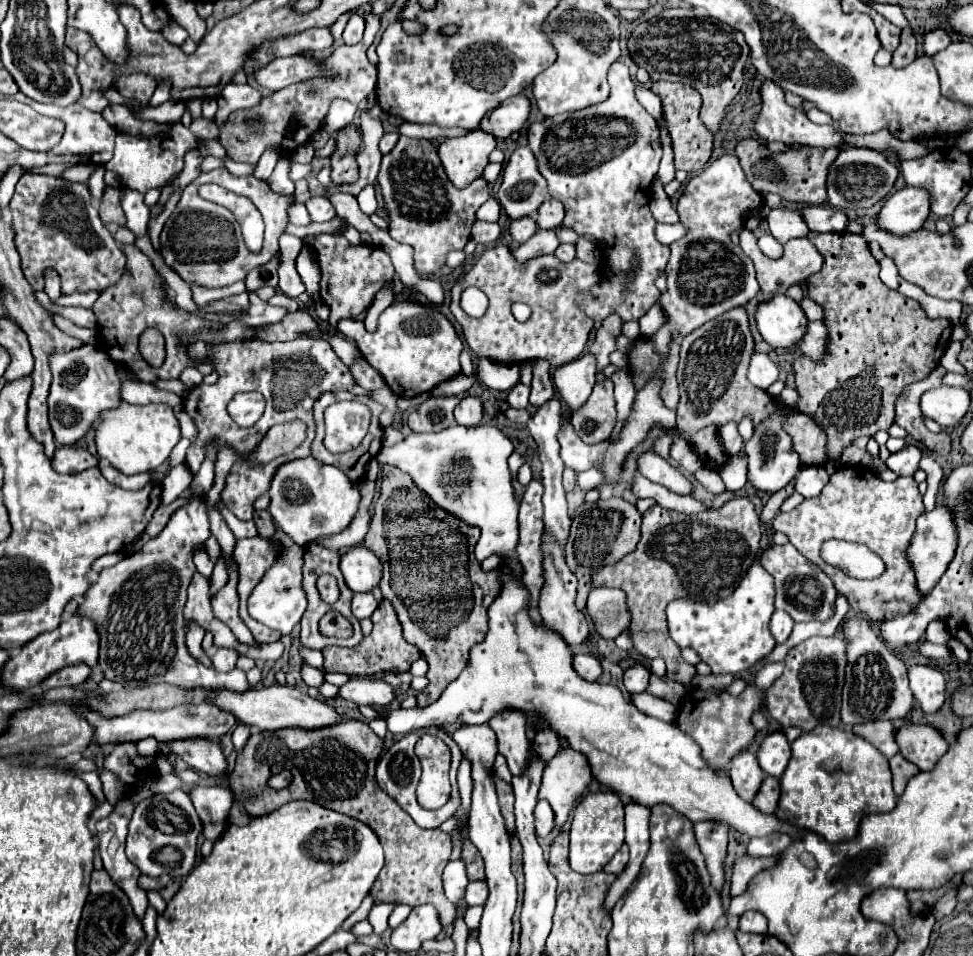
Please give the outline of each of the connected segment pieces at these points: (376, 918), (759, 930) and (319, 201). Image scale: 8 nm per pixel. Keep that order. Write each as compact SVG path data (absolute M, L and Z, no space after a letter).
M381 902L381 904L373 906L373 910L369 914L369 922L373 924L375 934L381 934L387 930L387 918L393 912L393 908L395 908L395 904L389 904L389 902Z
M745 912L739 918L739 930L741 932L751 932L751 934L763 934L767 932L767 918L763 918L763 914L759 912Z
M327 196L309 198L305 206L307 206L313 222L329 222L329 220L335 218L335 208L333 208L333 204L329 202Z

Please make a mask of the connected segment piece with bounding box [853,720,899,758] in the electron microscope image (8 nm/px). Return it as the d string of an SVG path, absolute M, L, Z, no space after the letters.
M883 720L865 722L865 724L853 726L853 732L857 736L865 738L867 742L871 742L887 758L891 758L899 752L899 748L895 746L895 740L893 740L893 732L895 732L893 722L883 722Z

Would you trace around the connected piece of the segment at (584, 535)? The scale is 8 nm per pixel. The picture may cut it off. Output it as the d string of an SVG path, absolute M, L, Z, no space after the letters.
M597 500L583 502L577 506L571 520L571 532L565 546L565 560L571 572L579 578L577 586L577 608L585 610L587 596L591 592L591 576L597 568L607 564L617 564L623 556L631 554L641 538L641 514L639 510L625 500Z

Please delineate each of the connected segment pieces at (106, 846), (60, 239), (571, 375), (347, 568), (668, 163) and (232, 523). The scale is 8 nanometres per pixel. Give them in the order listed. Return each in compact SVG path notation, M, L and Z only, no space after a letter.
M123 800L123 802L119 802L119 804L115 806L115 812L113 812L111 816L107 816L107 818L103 818L103 820L99 820L99 822L95 824L95 830L97 830L97 838L99 838L99 854L101 854L101 858L103 858L103 866L105 866L107 874L109 874L111 880L127 894L127 898L129 898L129 902L131 902L131 906L133 906L135 916L137 916L139 920L143 920L143 914L145 914L145 910L147 910L147 906L149 906L149 902L147 902L147 892L137 886L139 868L137 868L135 864L131 864L131 862L127 860L127 856L125 856L125 838L127 838L127 824L129 824L129 820L131 820L131 812L133 812L131 802L129 802L129 800Z
M23 174L15 186L15 196L9 208L13 214L13 232L15 232L15 246L21 256L21 270L25 274L25 280L33 286L33 290L43 290L43 272L47 268L59 274L63 294L91 292L91 290L101 292L107 286L115 284L125 272L125 254L121 252L115 238L101 222L87 184L69 182L59 176Z
M583 354L571 364L563 364L555 370L553 382L557 392L561 394L561 400L569 408L567 412L577 410L589 398L595 384L595 370L597 362L591 354Z
M357 546L341 556L341 572L353 592L371 592L381 580L381 562L371 550Z
M659 122L659 130L661 130L661 146L663 146L663 158L661 158L661 164L659 164L659 178L661 178L663 184L667 184L675 178L673 150L671 150L671 140L669 140L665 122Z
M217 500L217 502L215 502L215 508L221 512L223 520L227 522L229 530L233 532L233 536L235 536L237 540L241 540L241 538L255 538L255 536L259 534L259 532L257 532L257 526L255 526L253 522L241 522L239 518L235 518L235 514L227 510L227 506L223 504L223 500Z

